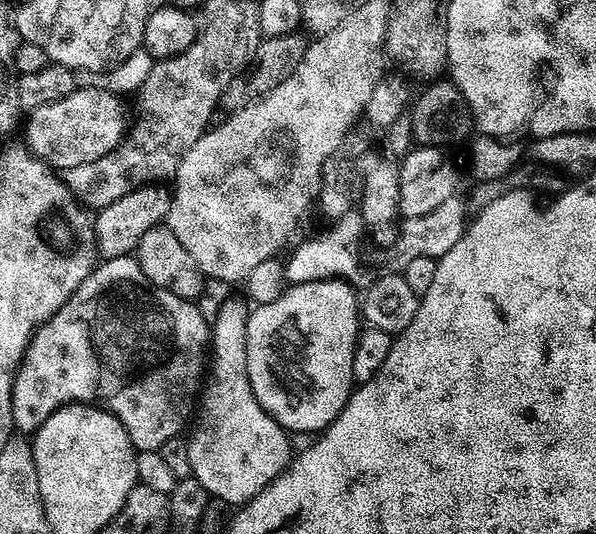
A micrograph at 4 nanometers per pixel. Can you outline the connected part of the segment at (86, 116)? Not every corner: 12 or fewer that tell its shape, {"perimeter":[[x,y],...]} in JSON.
{"perimeter":[[80,88],[29,112],[25,146],[88,165],[128,131],[117,94]]}

